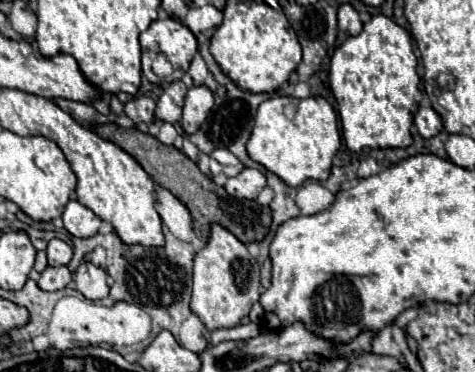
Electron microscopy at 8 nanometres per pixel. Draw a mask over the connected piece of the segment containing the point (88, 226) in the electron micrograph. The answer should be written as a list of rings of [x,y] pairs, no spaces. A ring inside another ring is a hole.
[[[71,199],[63,211],[63,223],[73,237],[93,237],[103,221],[89,207]]]

